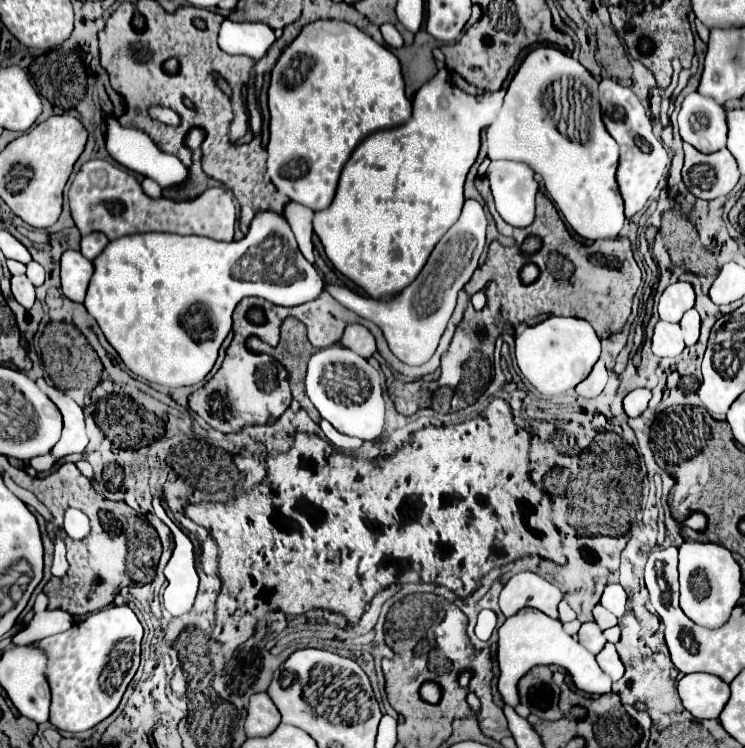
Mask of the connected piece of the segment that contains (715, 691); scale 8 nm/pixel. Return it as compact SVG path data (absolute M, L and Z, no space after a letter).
M691 673L679 681L683 707L699 721L717 719L729 701L729 685L711 673Z

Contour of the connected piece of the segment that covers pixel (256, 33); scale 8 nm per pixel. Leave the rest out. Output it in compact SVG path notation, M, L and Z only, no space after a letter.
M225 19L219 29L219 49L229 55L261 59L275 39L275 29L265 23L235 23Z

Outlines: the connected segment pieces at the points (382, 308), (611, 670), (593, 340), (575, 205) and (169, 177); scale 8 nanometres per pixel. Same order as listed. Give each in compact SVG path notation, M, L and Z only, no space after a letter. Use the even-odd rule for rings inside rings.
M467 199L461 217L435 245L421 275L389 301L359 295L341 283L325 283L325 291L329 291L329 295L349 311L367 321L373 321L383 331L395 357L399 357L407 365L423 365L431 359L439 345L445 325L455 309L457 293L471 279L471 271L475 271L475 267L479 265L479 255L485 247L485 227L487 221L483 205L475 199Z
M607 643L607 645L605 645L605 649L597 655L597 663L599 663L599 667L601 667L613 681L619 681L619 679L623 677L623 673L625 673L625 667L623 667L621 657L619 657L619 653L617 653L617 649L615 649L613 643Z
M549 317L535 327L527 327L515 337L515 361L521 375L543 395L561 395L581 383L597 363L601 341L585 319Z
M537 47L525 57L521 67L517 69L513 81L509 83L505 103L497 119L487 127L489 159L511 159L527 163L535 173L543 177L547 195L555 203L563 219L573 227L577 235L589 241L617 237L625 223L623 199L615 181L619 147L601 121L595 89L597 81L579 61L555 47ZM563 75L581 75L581 83L587 83L589 93L593 95L587 141L571 139L569 135L559 133L557 123L543 107L543 91Z
M107 117L107 151L119 165L127 167L129 171L135 171L135 173L141 173L145 177L155 179L163 189L173 187L173 185L181 185L189 175L189 169L175 155L159 151L147 133L141 133L139 129L121 127L115 117Z

